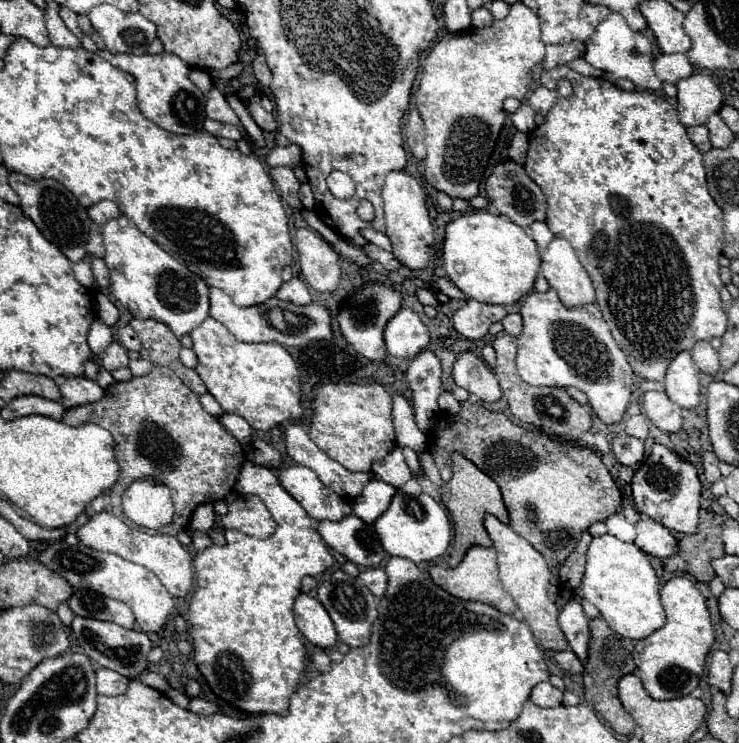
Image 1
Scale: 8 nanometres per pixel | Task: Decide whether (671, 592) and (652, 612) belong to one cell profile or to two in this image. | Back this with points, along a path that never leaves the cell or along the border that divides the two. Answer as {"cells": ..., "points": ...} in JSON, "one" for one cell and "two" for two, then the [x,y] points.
{"cells":"two","points":[[636,642],[647,638],[650,634],[666,625],[666,613],[661,603],[660,594],[663,582]]}

